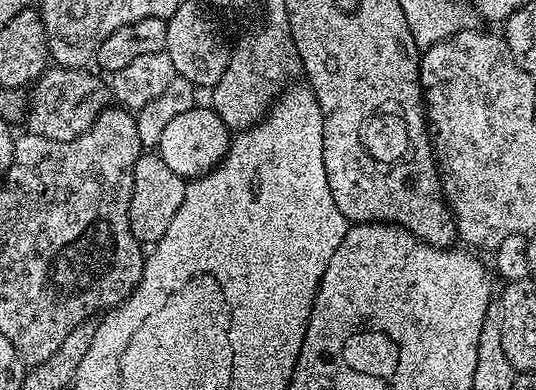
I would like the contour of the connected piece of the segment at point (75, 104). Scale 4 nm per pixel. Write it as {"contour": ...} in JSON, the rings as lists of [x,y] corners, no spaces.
{"contour":[[[50,65],[32,83],[31,93],[28,95],[28,133],[51,140],[75,140],[75,136],[85,132],[111,102],[110,83],[100,73],[97,74],[92,74],[89,68]]]}

